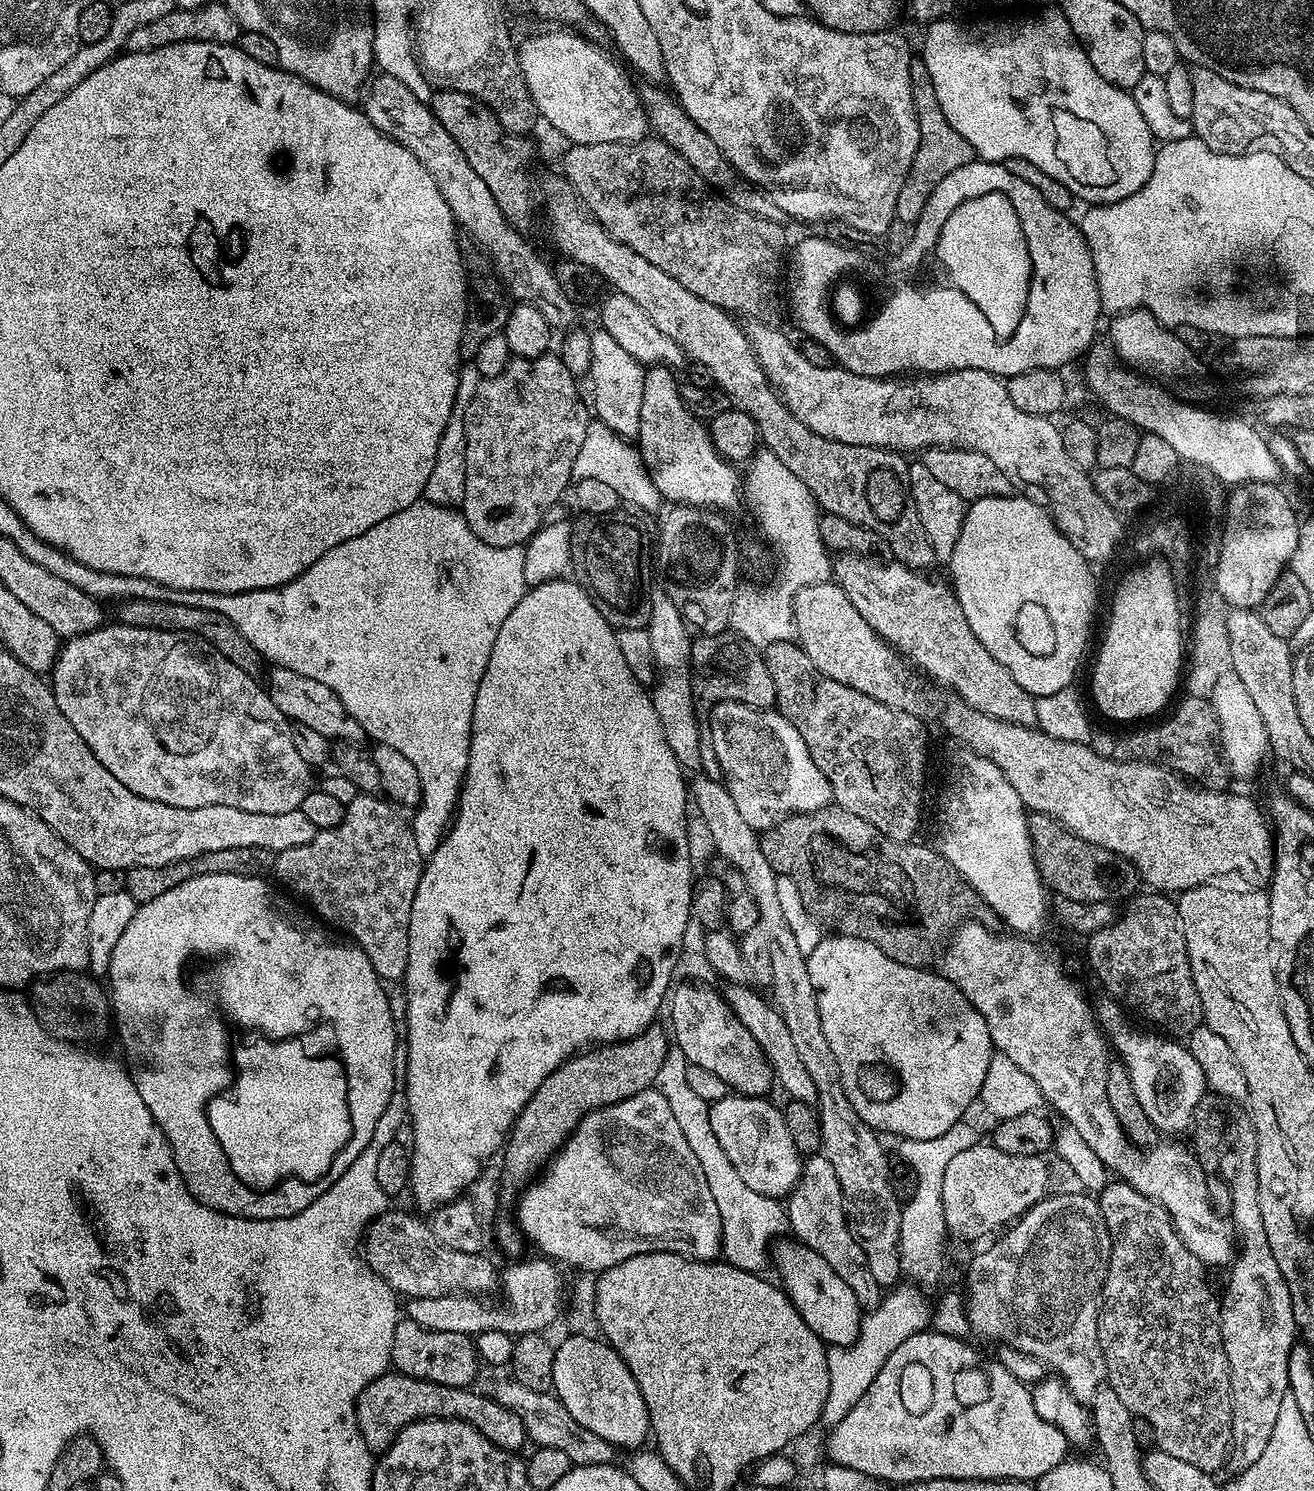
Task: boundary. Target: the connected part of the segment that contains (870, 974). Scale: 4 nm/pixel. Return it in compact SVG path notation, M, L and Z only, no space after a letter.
M828 934L828 935L825 935L825 936L824 936L824 937L823 937L823 938L821 938L821 939L820 939L820 941L819 941L819 942L818 942L818 946L814 946L814 950L813 950L813 951L812 951L812 952L809 952L809 953L807 953L807 957L808 957L808 969L809 969L809 970L810 970L810 982L814 982L814 990L815 990L815 991L816 991L816 997L817 997L817 998L818 998L818 1014L819 1014L819 1015L820 1015L820 1017L821 1017L821 1018L822 1018L822 1030L826 1030L826 1042L830 1042L830 1050L834 1050L834 1058L838 1058L838 1070L842 1070L842 1086L843 1086L843 1087L844 1087L844 1089L845 1089L845 1090L846 1090L846 1098L850 1098L850 1106L854 1106L854 1110L858 1110L858 1118L862 1118L862 1122L866 1122L866 1126L870 1126L870 1127L871 1127L871 1128L872 1128L872 1129L874 1129L874 1130L875 1130L875 1131L876 1131L876 1132L877 1132L877 1133L880 1133L880 1134L885 1134L885 1133L884 1133L884 1132L889 1132L889 1134L890 1134L890 1135L892 1135L892 1136L896 1136L896 1137L895 1137L895 1138L899 1138L899 1139L900 1139L900 1140L925 1140L925 1139L926 1139L926 1138L938 1138L938 1134L946 1134L946 1130L950 1130L950 1126L954 1126L954 1125L955 1125L955 1124L958 1124L958 1123L961 1123L961 1121L963 1121L963 1120L964 1120L964 1119L965 1119L965 1117L967 1117L967 1116L964 1116L964 1115L966 1115L966 1114L967 1114L967 1112L968 1112L968 1107L970 1107L970 1106L971 1106L971 1104L972 1104L972 1103L973 1103L973 1104L974 1104L974 1105L975 1105L975 1104L976 1104L976 1103L977 1103L977 1100L978 1100L978 1097L979 1097L979 1095L980 1095L980 1091L981 1091L981 1090L982 1090L982 1082L986 1082L986 1070L987 1070L987 1069L989 1069L989 1067L990 1067L990 1058L991 1058L991 1057L992 1057L992 1053L993 1053L993 1051L994 1051L994 1049L993 1049L993 1046L992 1046L992 1039L991 1039L991 1038L990 1038L990 1026L986 1026L986 1018L982 1018L982 1014L978 1014L978 1010L977 1010L977 1009L976 1009L976 1008L975 1008L975 1006L973 1006L973 1005L972 1005L972 1004L971 1004L971 1002L969 1002L969 1000L967 1000L967 999L966 999L966 997L965 997L965 996L964 996L964 995L963 995L963 994L962 994L962 990L958 990L958 989L957 989L957 988L955 988L955 987L954 987L954 986L953 986L953 984L951 984L951 983L950 983L950 982L949 982L949 980L948 980L948 979L946 979L946 978L945 978L945 976L942 976L942 975L940 975L940 973L939 973L939 971L936 971L936 970L929 970L929 969L928 969L928 968L915 968L915 967L914 967L914 966L906 966L906 965L905 965L905 964L903 964L903 963L902 963L902 962L894 962L894 958L890 958L890 957L889 957L889 956L887 956L887 955L886 955L886 953L884 953L884 952L883 952L883 951L882 951L882 950L878 950L878 946L874 946L874 942L866 942L866 941L865 941L865 940L863 940L863 939L862 939L862 938L850 938L850 937L849 937L849 936L838 936L838 935L835 935L835 934Z

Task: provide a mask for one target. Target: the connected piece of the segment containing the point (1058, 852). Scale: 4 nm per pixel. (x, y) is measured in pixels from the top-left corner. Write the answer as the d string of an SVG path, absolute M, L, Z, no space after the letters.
M1041 812L1031 813L1028 817L1028 833L1032 839L1032 853L1040 877L1057 897L1094 903L1099 900L1111 901L1115 892L1128 898L1137 891L1138 873L1135 864L1102 846L1094 846L1094 842L1078 838L1054 818Z

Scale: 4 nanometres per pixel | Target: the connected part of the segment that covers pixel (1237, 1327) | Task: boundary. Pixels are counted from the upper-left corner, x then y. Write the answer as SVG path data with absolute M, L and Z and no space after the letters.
M1250 1126L1233 1127L1230 1143L1226 1148L1226 1164L1232 1167L1230 1187L1232 1189L1232 1211L1230 1223L1238 1237L1236 1259L1230 1265L1232 1273L1228 1276L1228 1293L1222 1296L1220 1309L1220 1333L1228 1359L1230 1370L1230 1390L1232 1391L1232 1449L1228 1451L1229 1469L1247 1473L1258 1462L1262 1450L1270 1442L1270 1433L1274 1430L1274 1418L1282 1407L1282 1398L1289 1395L1288 1356L1298 1342L1298 1329L1292 1299L1286 1278L1274 1262L1274 1254L1268 1245L1266 1230L1262 1226L1262 1210L1258 1206L1258 1170L1256 1169L1256 1131Z

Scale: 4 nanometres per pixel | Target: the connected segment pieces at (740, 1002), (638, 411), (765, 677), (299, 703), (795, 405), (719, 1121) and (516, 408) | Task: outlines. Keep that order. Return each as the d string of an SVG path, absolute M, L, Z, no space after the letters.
M728 982L723 986L725 987L722 988L724 1001L728 1003L733 1014L738 1018L738 1022L742 1022L742 1026L746 1026L746 1030L750 1030L750 1034L754 1034L754 1042L758 1042L758 1046L764 1051L765 1058L770 1062L778 1088L785 1092L785 1097L815 1105L814 1081L801 1061L798 1050L794 1047L790 1030L787 1028L786 1022L782 1022L780 1012L777 1011L775 1005L767 999L764 1001L758 993L754 992L756 990L747 983L733 984Z
M596 330L596 332L591 333L590 370L588 371L590 381L592 380L590 404L595 419L600 420L606 426L610 426L610 430L614 430L619 436L625 438L639 437L640 415L642 414L642 382L645 371L645 365L639 364L634 358L630 358L630 354L626 354L626 350L622 350L622 346L618 346L618 342L614 342L614 338L610 338L610 334L606 334L603 330Z
M725 630L713 636L697 635L692 641L692 689L697 701L706 702L711 706L719 700L733 700L749 704L755 708L771 709L776 702L774 678L770 678L768 667L764 661L761 649L748 644L741 636L731 630Z
M272 666L267 669L267 672L268 696L274 702L274 706L278 706L278 710L282 710L282 714L291 723L310 726L310 730L322 734L330 742L337 740L360 742L365 739L362 726L358 726L358 722L350 718L346 706L342 706L342 698L338 698L338 694L334 694L330 686L322 682L314 682L314 678L306 678L306 674L297 674L294 670Z
M752 322L747 325L748 341L754 350L754 354L758 358L758 362L762 366L762 370L766 374L766 378L775 388L776 393L784 400L784 404L790 410L790 414L794 414L794 418L798 418L798 422L802 422L802 426L810 426L810 430L814 430L814 434L822 434L822 438L830 438L838 442L846 442L850 446L874 446L875 448L888 448L892 452L901 454L909 454L908 452L919 453L926 448L965 448L966 450L978 450L978 454L986 454L986 458L990 458L990 462L994 462L994 466L998 466L998 470L1002 470L1002 474L1006 474L1006 478L1015 482L1017 485L1029 484L1032 488L1037 488L1044 497L1043 503L1049 512L1052 513L1052 519L1056 525L1060 527L1060 533L1074 546L1074 550L1078 550L1078 554L1082 554L1090 562L1096 560L1108 560L1116 552L1116 547L1120 544L1120 520L1121 513L1115 512L1110 506L1106 506L1106 502L1102 502L1102 494L1098 494L1098 490L1092 484L1092 476L1087 471L1078 466L1074 466L1074 462L1070 462L1070 458L1066 455L1066 449L1062 446L1062 438L1060 437L1060 428L1052 425L1053 421L1047 416L1035 416L1034 414L1026 414L1026 410L1018 410L1018 406L1014 406L1014 402L1010 402L1008 397L1008 385L1003 379L998 378L993 372L986 370L974 370L973 368L957 368L951 372L940 372L939 374L920 374L917 380L904 380L908 378L877 378L875 376L859 376L853 372L848 372L845 368L833 366L814 366L814 362L806 362L806 358L802 355L799 347L784 332L779 332L776 328L771 328L768 322Z
M729 1094L720 1101L710 1104L710 1127L718 1140L718 1146L726 1152L727 1158L733 1163L734 1169L738 1170L739 1177L747 1186L764 1196L784 1198L800 1181L802 1157L794 1146L794 1141L790 1139L790 1130L786 1127L783 1111L779 1107L775 1108L770 1101L771 1099L762 1096Z
M545 354L533 360L513 358L502 374L481 379L470 406L464 409L464 505L470 530L495 548L523 545L545 523L548 511L573 483L574 458L586 438L590 408L575 388L577 377L566 370L559 355Z

